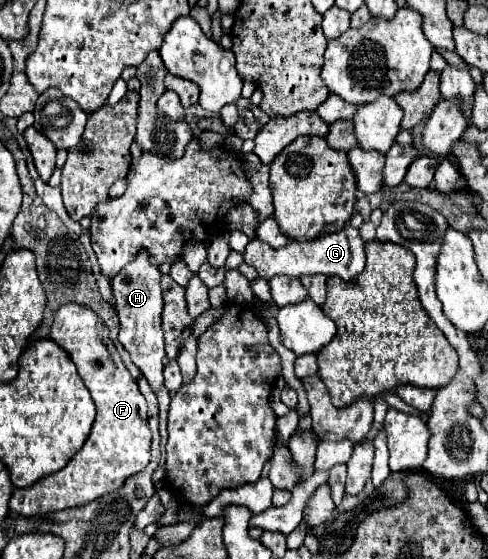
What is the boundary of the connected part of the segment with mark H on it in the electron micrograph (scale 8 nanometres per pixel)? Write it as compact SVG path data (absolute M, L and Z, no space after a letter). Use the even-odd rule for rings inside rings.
M137 253L117 277L113 277L113 295L115 295L115 311L121 321L119 341L125 345L125 349L131 355L131 361L139 367L143 377L149 381L151 389L157 393L157 389L163 389L163 331L161 331L161 311L163 311L163 299L161 299L161 271L157 265L149 261L149 253Z

